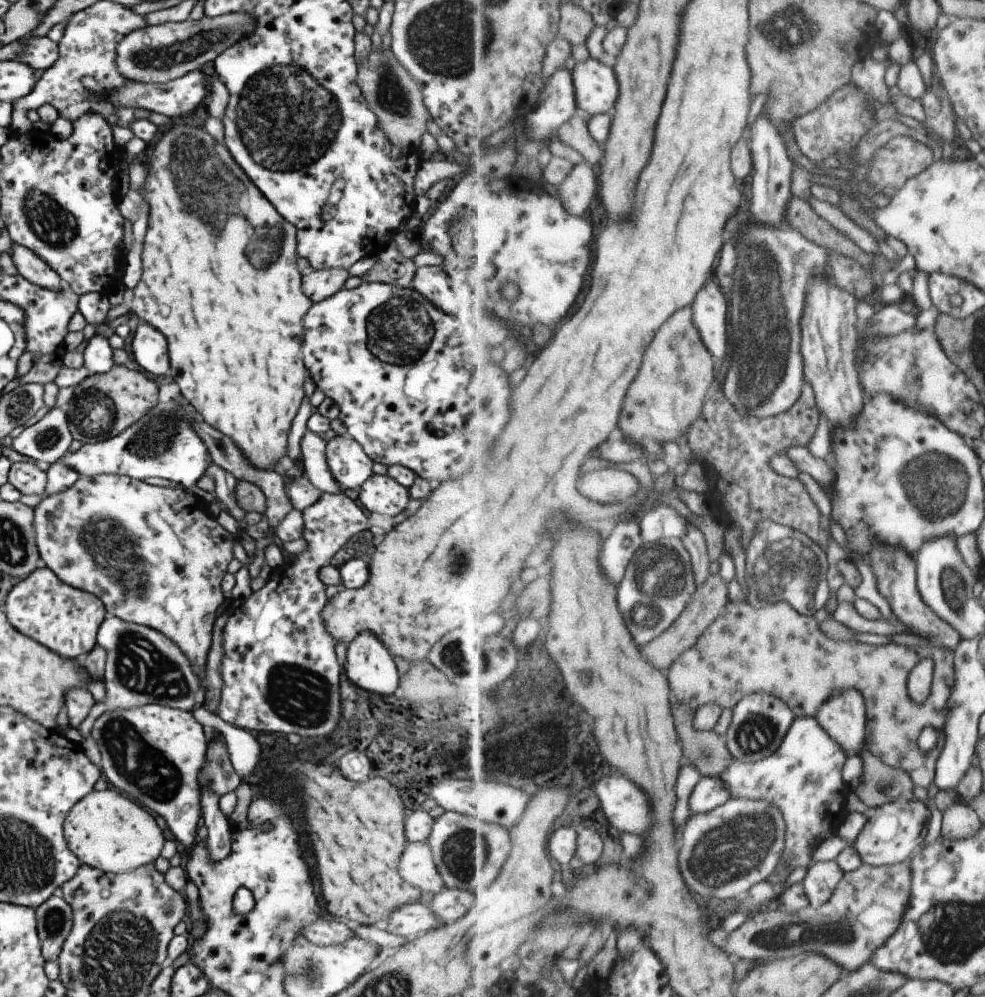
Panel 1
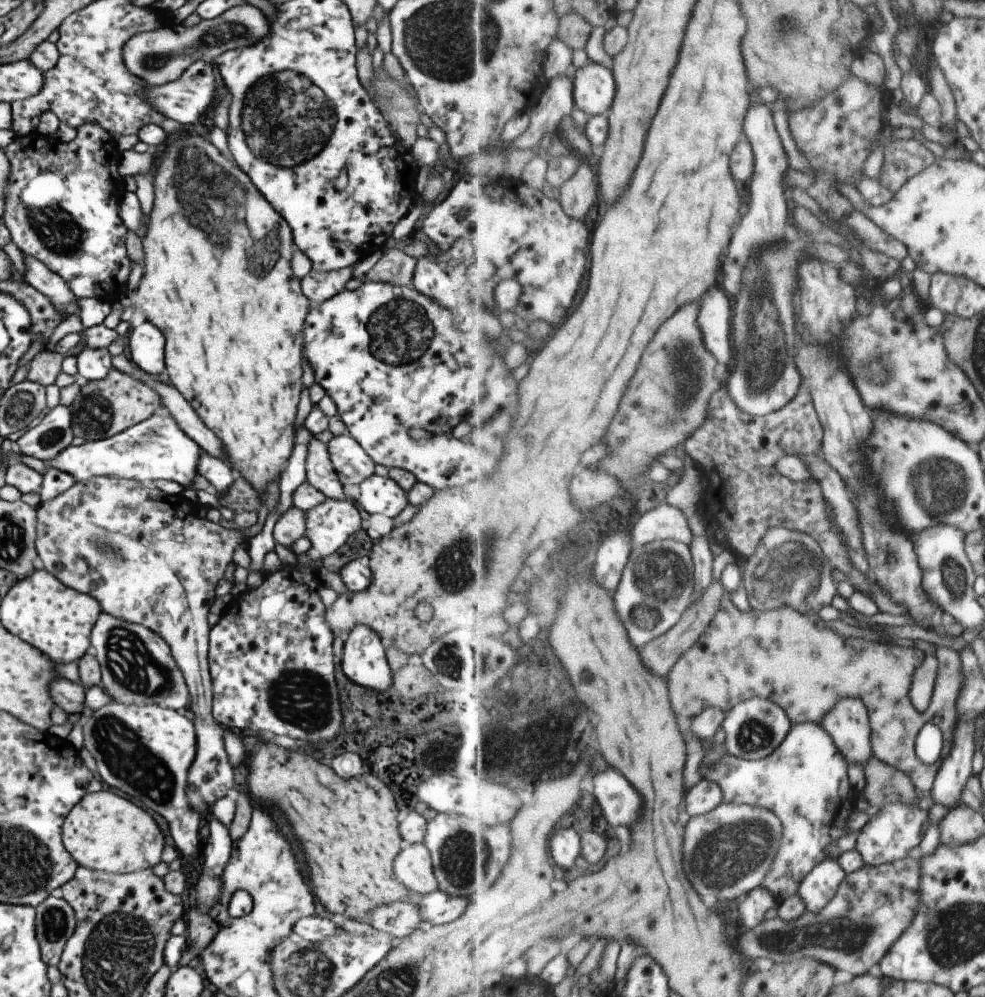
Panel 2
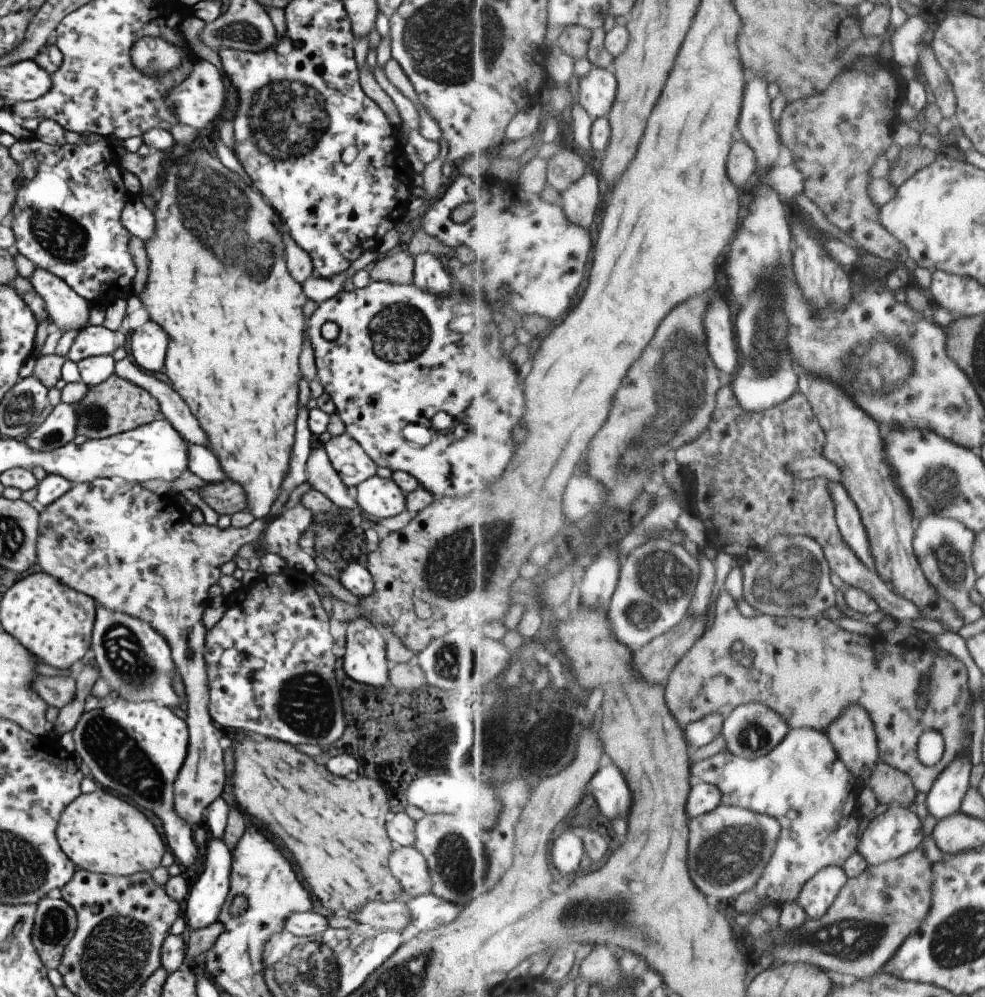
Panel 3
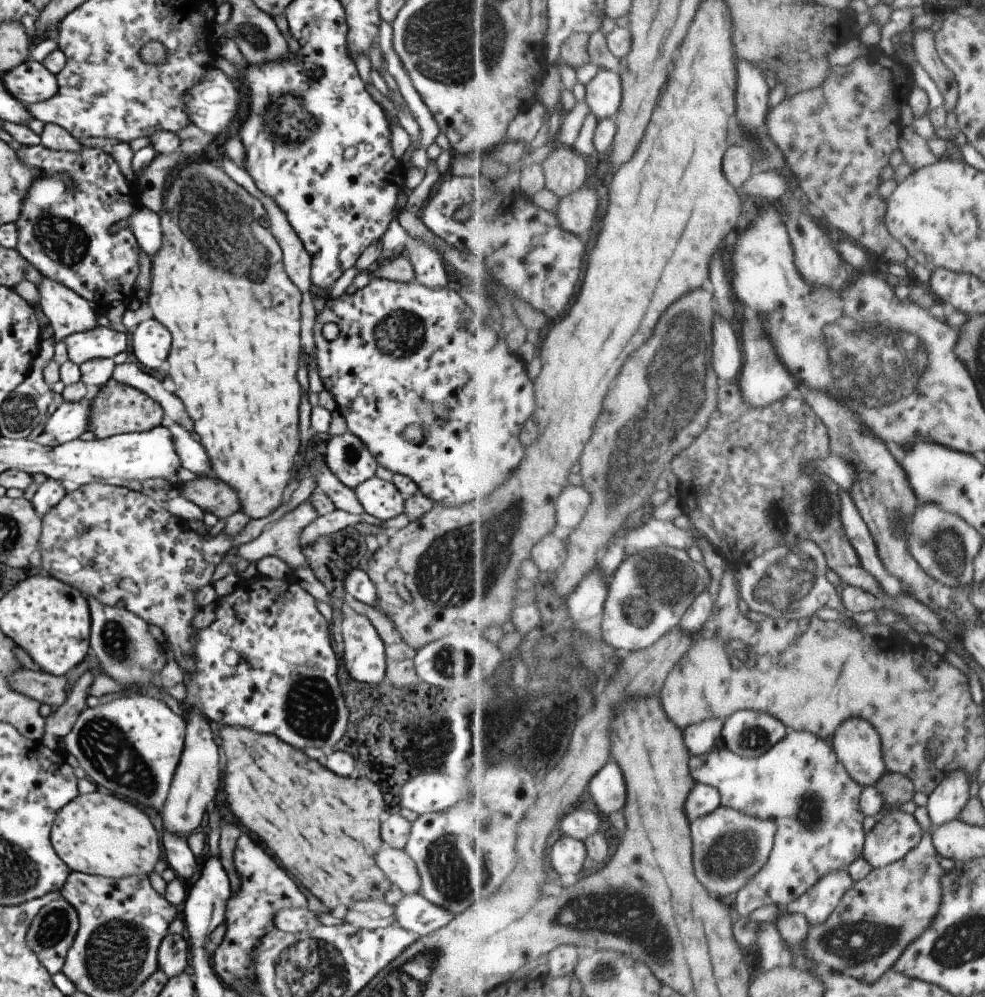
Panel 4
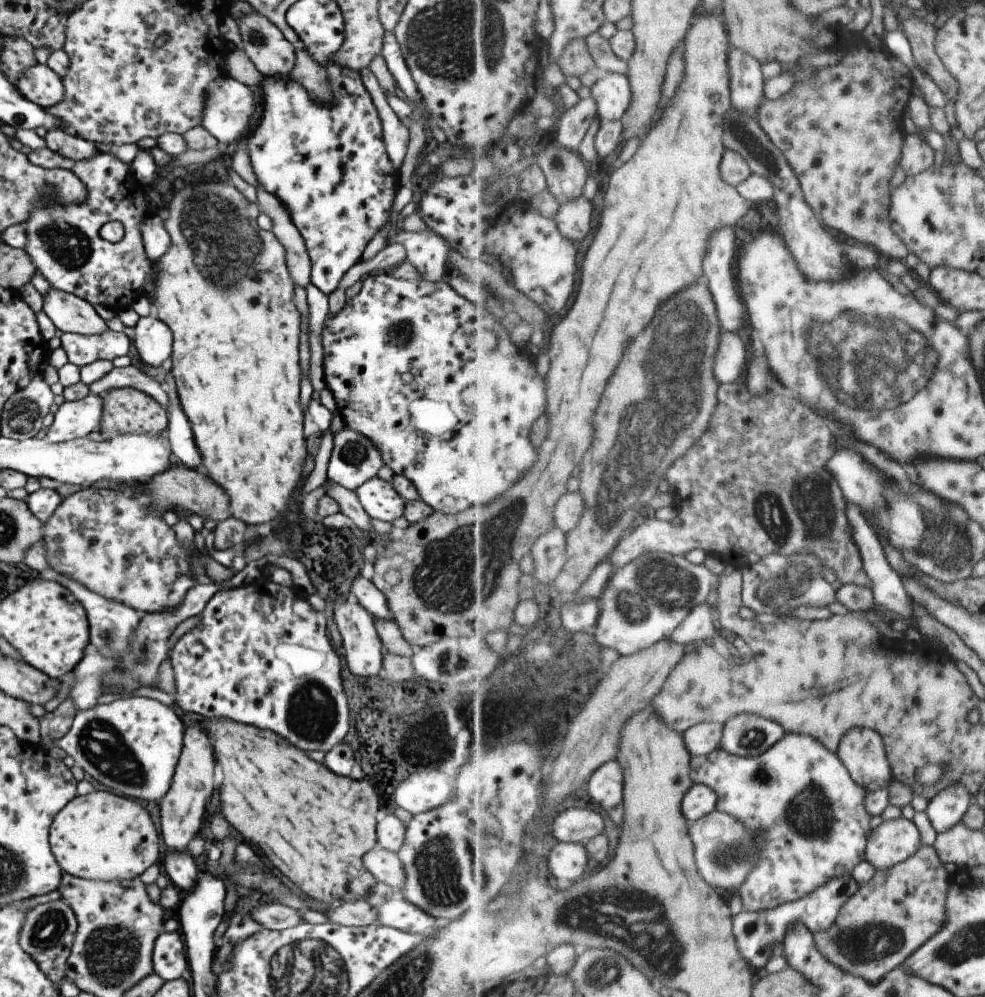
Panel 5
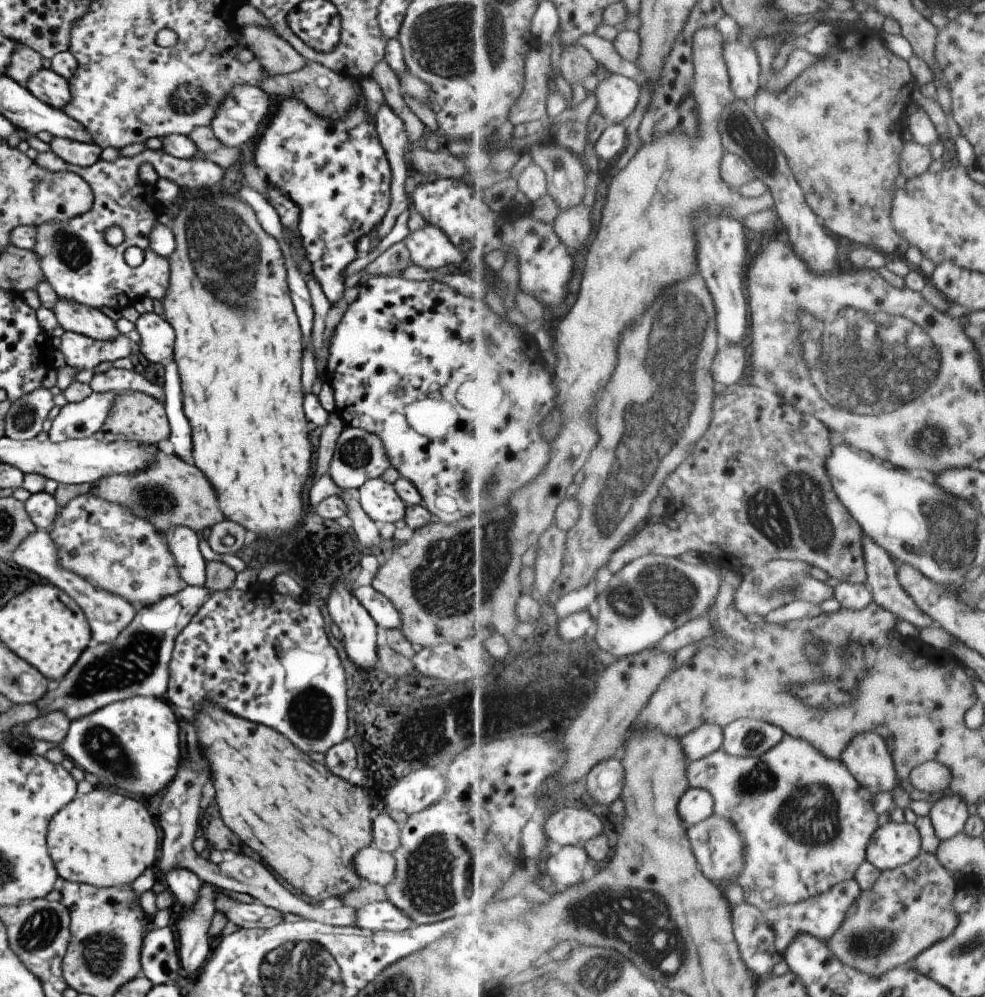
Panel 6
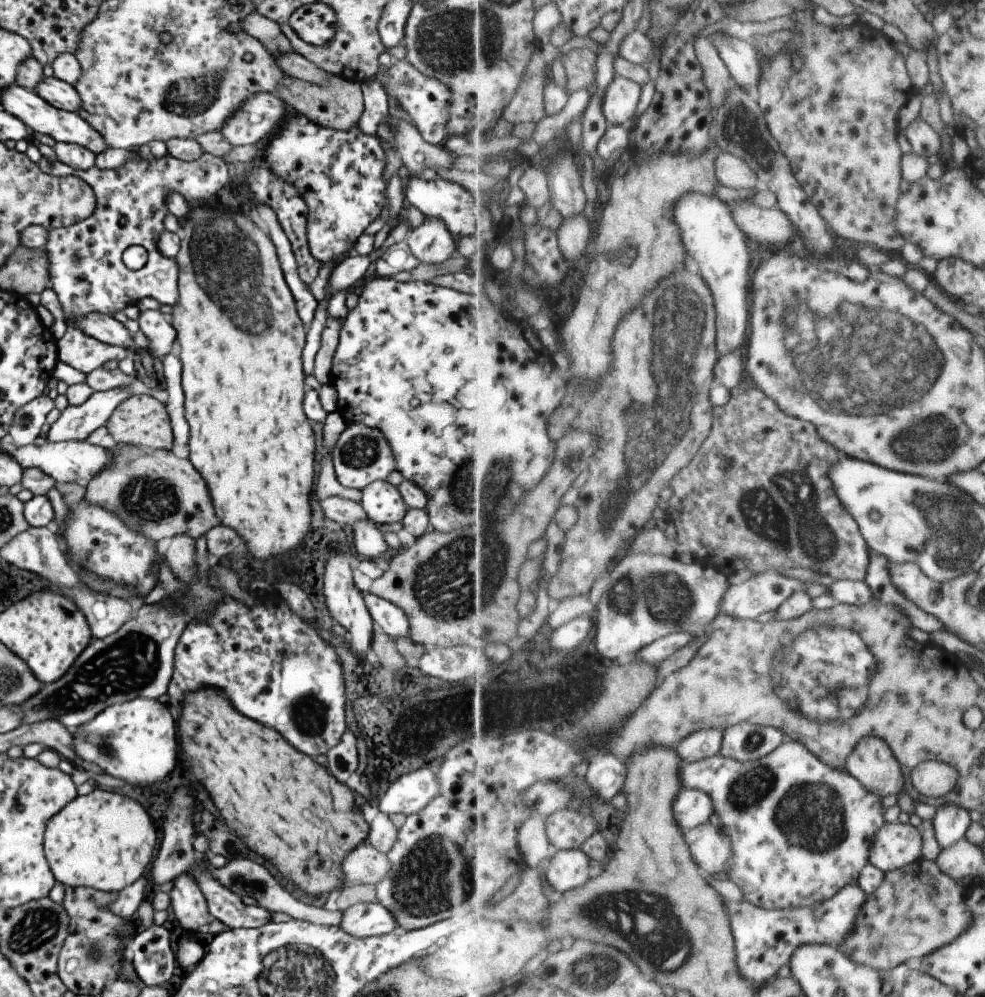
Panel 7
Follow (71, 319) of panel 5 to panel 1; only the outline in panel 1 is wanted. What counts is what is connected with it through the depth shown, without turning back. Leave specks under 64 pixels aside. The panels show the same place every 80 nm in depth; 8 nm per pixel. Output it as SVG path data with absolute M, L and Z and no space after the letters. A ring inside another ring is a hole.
M11 243L10 257L18 272L25 280L52 291L69 291L69 285L34 252L17 243Z

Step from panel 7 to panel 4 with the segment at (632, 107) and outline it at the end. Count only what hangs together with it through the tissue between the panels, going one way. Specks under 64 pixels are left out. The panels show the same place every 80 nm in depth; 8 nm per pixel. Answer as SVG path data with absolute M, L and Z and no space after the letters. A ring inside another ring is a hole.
M601 69L585 85L585 102L598 121L615 118L624 101L624 83L617 71Z

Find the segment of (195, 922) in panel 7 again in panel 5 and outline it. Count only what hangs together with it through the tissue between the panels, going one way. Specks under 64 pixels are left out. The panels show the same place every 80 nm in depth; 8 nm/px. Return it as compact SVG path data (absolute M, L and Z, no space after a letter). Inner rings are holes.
M166 852L163 856L163 870L168 881L182 894L189 894L197 882L199 870L189 854L181 852Z

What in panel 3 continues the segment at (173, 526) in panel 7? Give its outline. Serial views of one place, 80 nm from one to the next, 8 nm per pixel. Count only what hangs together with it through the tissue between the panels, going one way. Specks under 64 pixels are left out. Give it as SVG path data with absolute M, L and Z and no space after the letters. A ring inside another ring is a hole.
M221 480L209 482L197 491L201 500L219 516L231 516L240 511L246 511L245 492L237 482Z

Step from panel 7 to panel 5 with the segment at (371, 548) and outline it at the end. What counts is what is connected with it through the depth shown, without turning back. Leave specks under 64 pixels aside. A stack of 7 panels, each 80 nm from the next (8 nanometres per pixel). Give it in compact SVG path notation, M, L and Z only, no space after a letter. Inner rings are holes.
M327 481L327 484L329 484L329 488L327 488L325 495L337 502L339 513L349 518L361 532L374 532L371 526L371 520L369 516L365 514L363 508L361 508L355 492L333 484L333 482L330 481Z

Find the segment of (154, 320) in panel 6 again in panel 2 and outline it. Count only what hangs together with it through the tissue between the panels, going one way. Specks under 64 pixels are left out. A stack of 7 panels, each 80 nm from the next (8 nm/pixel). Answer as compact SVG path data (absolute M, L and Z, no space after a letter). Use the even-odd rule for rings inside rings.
M144 322L134 328L127 338L131 361L145 373L159 374L165 370L163 334L151 324Z

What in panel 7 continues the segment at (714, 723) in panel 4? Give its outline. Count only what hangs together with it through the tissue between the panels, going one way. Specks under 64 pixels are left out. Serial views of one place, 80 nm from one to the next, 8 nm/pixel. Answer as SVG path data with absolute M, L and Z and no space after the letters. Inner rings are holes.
M715 728L701 730L677 746L683 763L695 763L716 756L722 750L724 734Z

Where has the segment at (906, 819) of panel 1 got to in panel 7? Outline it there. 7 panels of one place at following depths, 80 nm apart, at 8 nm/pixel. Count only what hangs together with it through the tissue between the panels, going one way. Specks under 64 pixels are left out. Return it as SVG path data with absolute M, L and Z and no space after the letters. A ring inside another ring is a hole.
M885 824L877 834L870 854L870 864L886 874L915 865L922 858L923 836L911 824Z

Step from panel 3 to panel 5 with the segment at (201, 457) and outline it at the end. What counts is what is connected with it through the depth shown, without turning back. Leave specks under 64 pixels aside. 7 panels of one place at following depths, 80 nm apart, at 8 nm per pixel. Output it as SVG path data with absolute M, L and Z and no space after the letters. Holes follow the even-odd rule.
M171 372L165 374L165 382L162 385L167 394L167 440L170 453L174 460L187 466L187 468L200 470L199 454L193 442L189 422L181 410L175 378Z

